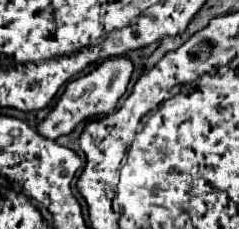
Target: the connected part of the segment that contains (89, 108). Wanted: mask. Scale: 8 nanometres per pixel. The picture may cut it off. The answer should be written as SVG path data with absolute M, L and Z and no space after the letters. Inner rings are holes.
M112 57L112 59L102 61L88 75L82 75L82 77L70 81L66 85L64 93L60 95L58 103L54 105L54 109L48 113L48 117L36 125L36 133L40 133L46 139L58 139L60 135L68 135L78 123L114 111L118 99L126 91L126 85L132 77L132 69L134 69L134 65L128 57Z

